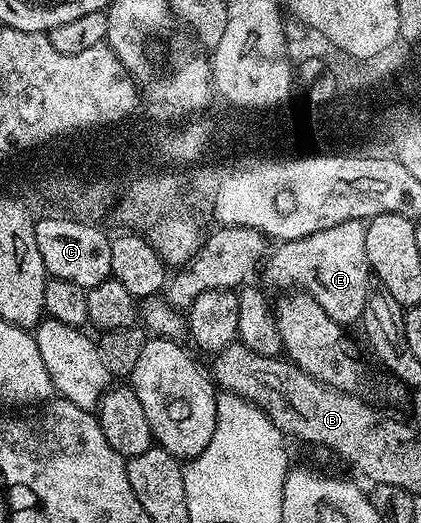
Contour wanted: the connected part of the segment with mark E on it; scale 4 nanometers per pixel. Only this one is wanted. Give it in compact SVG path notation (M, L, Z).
M364 221L344 222L299 240L280 243L276 247L278 250L274 254L272 251L264 263L266 280L273 286L304 290L316 300L319 308L323 308L323 312L327 312L327 316L331 316L331 320L342 324L360 323L365 302L371 293L371 267L367 260L365 228Z

